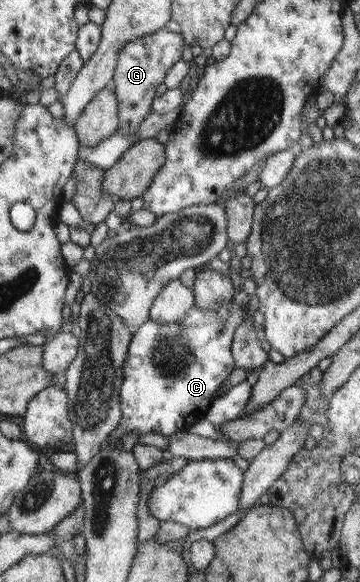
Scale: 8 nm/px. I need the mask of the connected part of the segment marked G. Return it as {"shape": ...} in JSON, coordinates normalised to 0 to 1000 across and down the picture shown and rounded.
{"shape":[[[461,46],[436,50],[417,60],[358,70],[328,93],[325,110],[311,139],[325,165],[328,203],[333,216],[328,225],[356,230],[372,239],[372,247],[394,244],[383,237],[383,222],[394,208],[422,194],[422,177],[433,168],[433,149],[444,148],[461,134],[464,122],[506,98],[514,70],[503,58],[464,52]]]}

